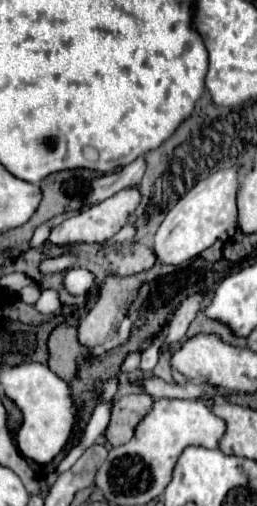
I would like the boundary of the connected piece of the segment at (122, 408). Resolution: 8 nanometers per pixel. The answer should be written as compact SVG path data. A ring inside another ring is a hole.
M127 394L115 396L111 402L111 420L105 428L105 444L121 446L133 434L135 424L147 414L153 398L149 394Z

